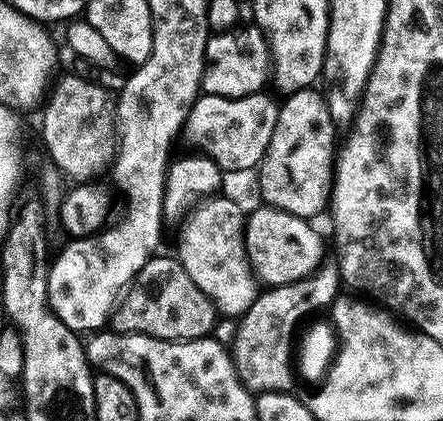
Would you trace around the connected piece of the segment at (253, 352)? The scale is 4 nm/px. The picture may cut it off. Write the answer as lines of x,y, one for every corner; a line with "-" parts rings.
323,265
314,274
298,279
295,283
283,283
266,289
270,291
263,290
254,304
237,320
232,342
234,371
238,374
238,380
251,393
291,390
296,379
292,370
292,347
290,351
294,326
309,311
329,308
339,294
338,287
340,288
339,268

